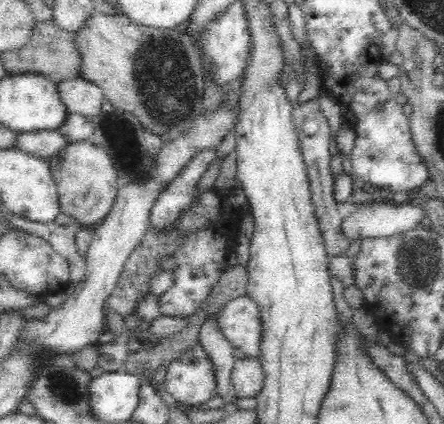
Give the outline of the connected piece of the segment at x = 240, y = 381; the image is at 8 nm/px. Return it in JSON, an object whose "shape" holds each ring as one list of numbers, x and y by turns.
{"shape":[[236,357,230,378,238,397,254,397,264,382,264,371,260,360]]}

